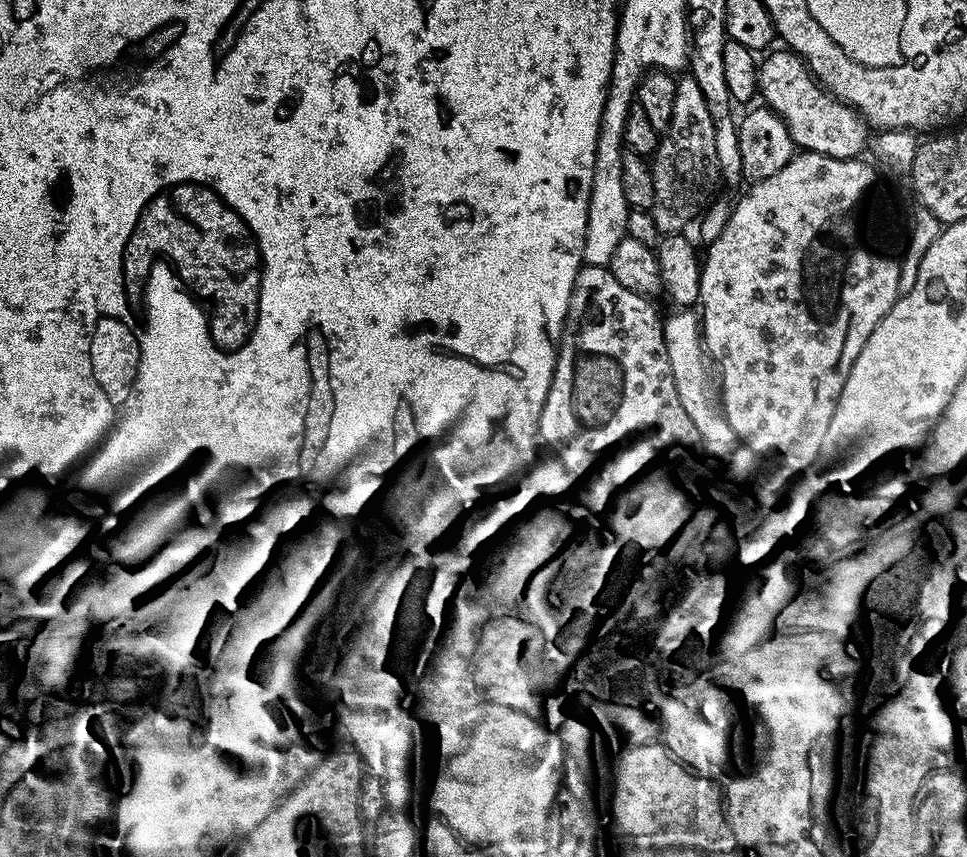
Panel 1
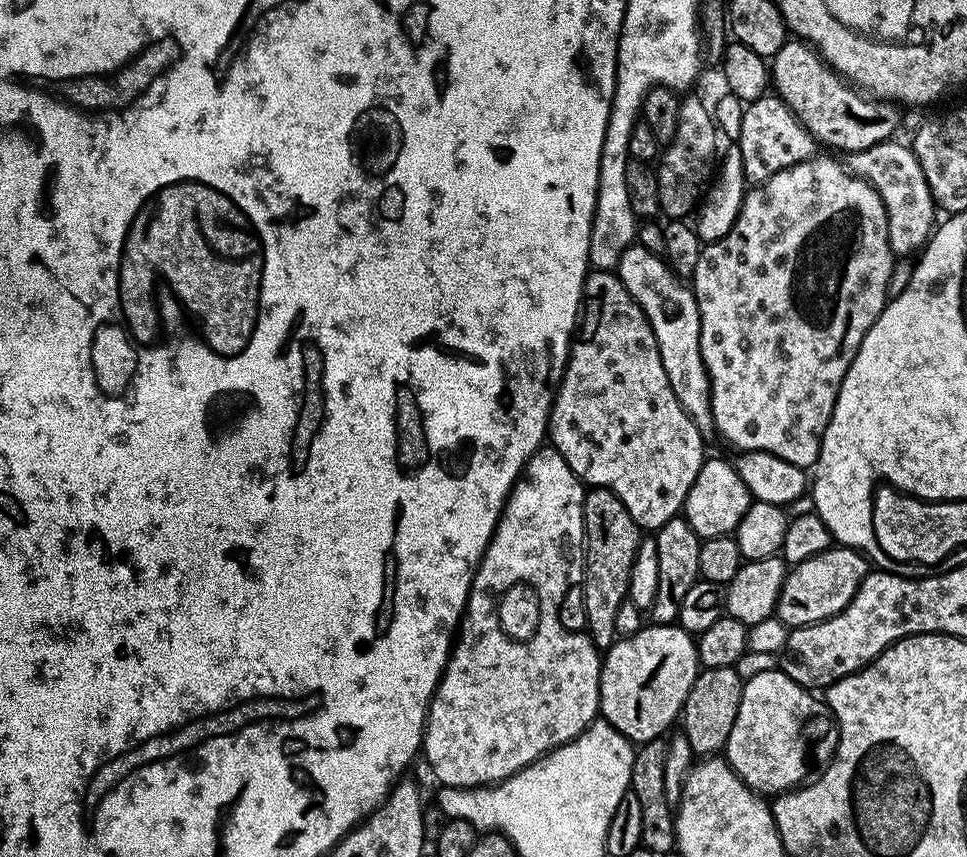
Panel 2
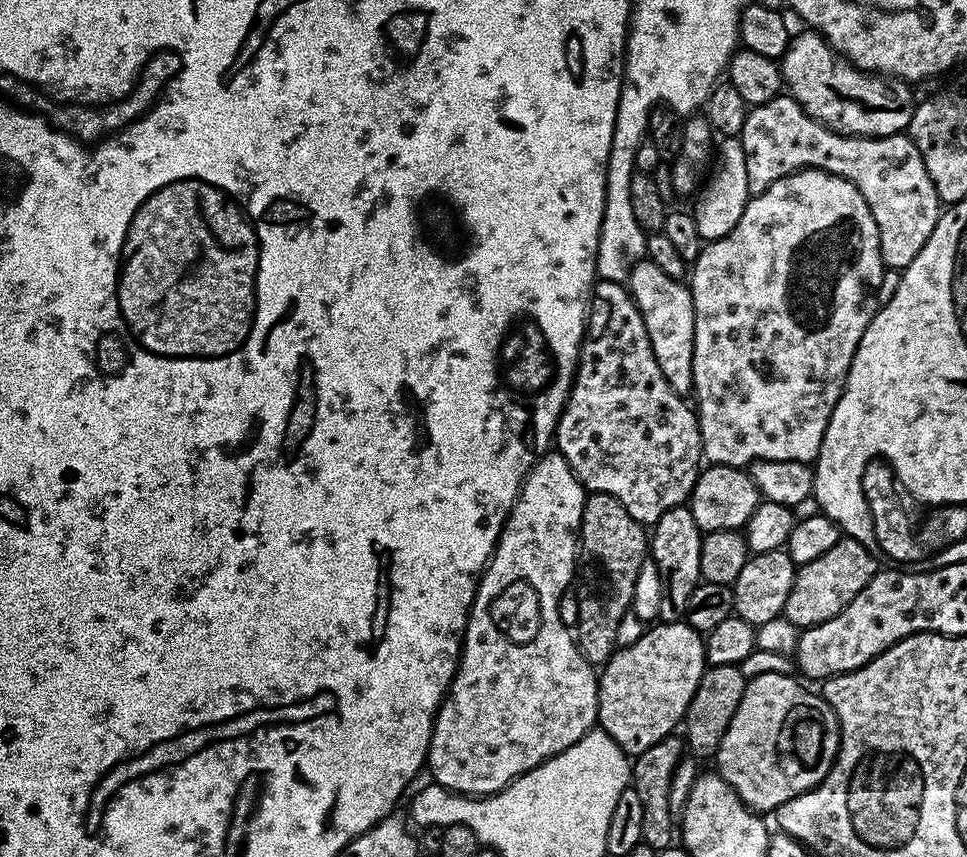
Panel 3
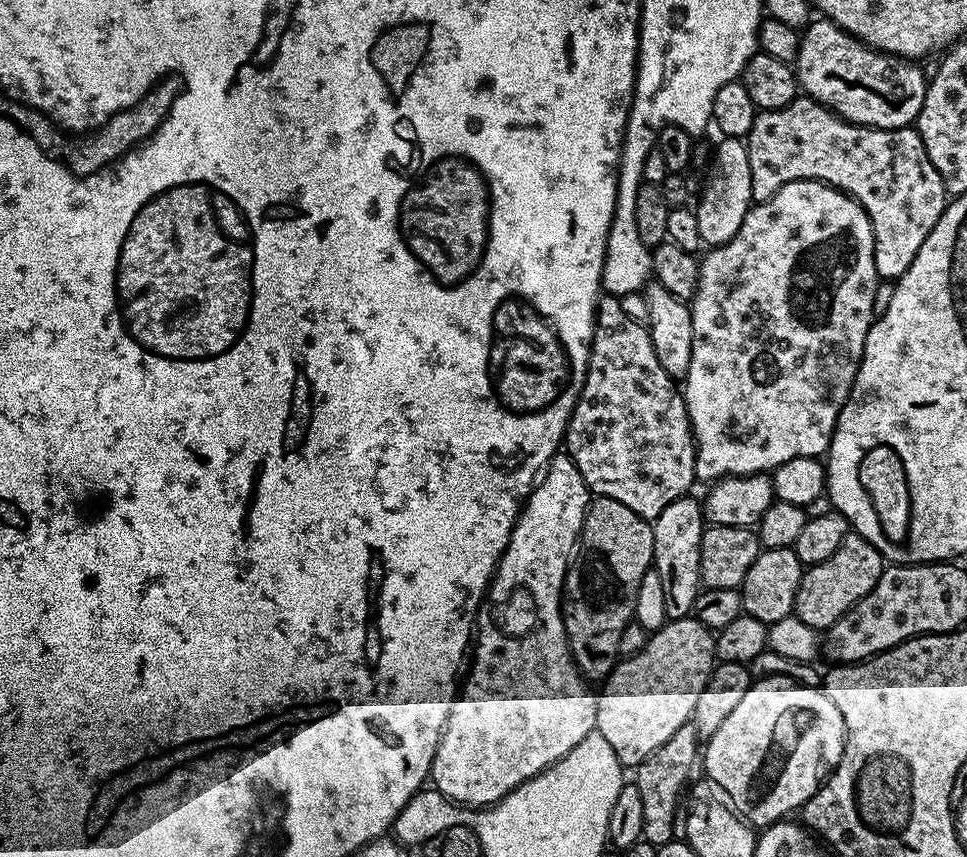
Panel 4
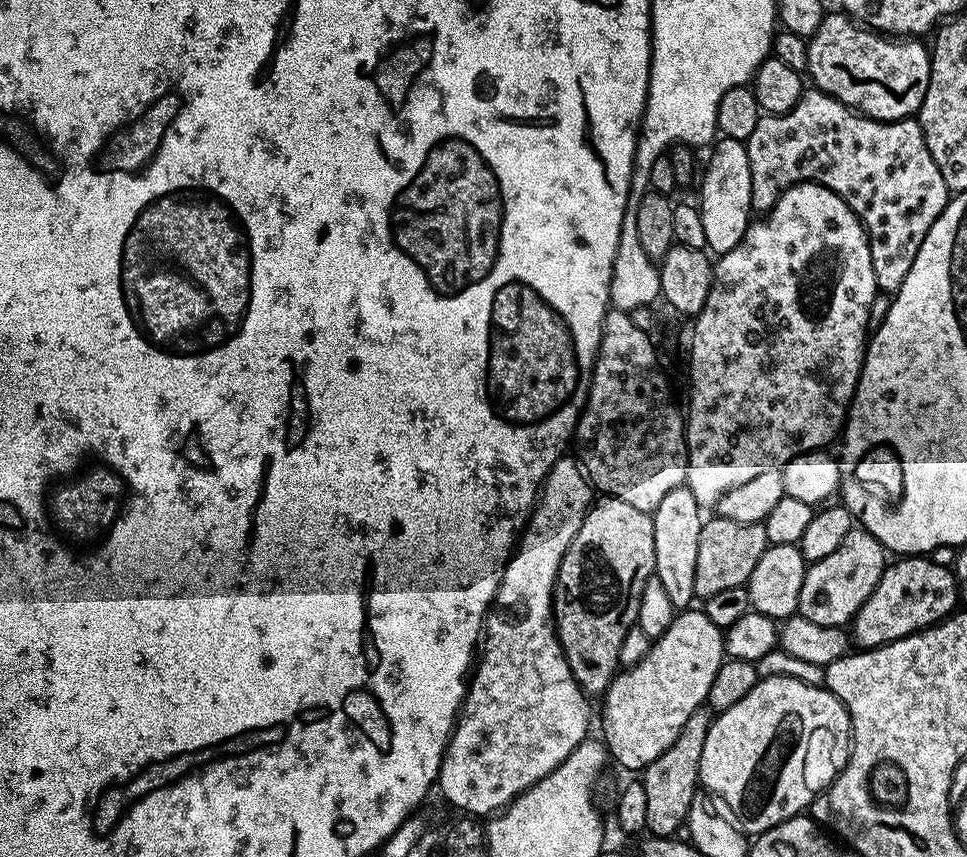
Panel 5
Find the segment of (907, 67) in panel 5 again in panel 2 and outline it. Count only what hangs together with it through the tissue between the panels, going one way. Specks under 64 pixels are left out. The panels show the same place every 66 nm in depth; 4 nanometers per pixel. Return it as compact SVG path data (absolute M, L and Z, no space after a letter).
M790 38L770 60L770 84L792 113L806 126L817 145L837 148L841 154L866 150L893 139L901 109L895 103L873 98L849 84L830 67L811 43Z

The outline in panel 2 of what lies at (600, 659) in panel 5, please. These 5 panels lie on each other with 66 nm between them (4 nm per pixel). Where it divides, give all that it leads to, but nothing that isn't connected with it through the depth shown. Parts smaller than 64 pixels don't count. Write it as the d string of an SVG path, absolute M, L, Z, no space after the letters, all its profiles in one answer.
M589 487L584 494L584 616L597 648L606 650L618 639L615 618L628 594L628 575L642 539L642 529L630 518L626 506L609 488Z

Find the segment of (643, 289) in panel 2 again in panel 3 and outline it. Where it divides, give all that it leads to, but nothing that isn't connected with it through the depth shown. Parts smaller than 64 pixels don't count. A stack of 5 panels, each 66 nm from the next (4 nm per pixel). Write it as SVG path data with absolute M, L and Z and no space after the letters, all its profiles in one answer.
M647 258L632 267L626 287L636 309L642 314L642 322L646 322L646 334L650 334L650 346L654 350L654 358L658 358L662 378L670 382L677 394L687 397L694 382L694 302L691 287L684 280L670 278L662 266L654 266L654 262Z

